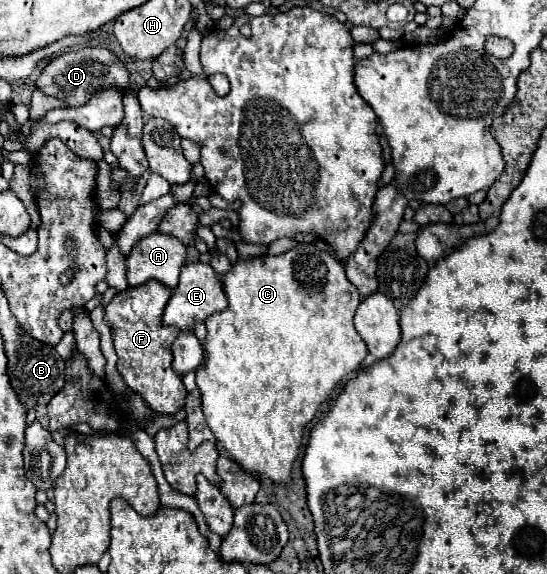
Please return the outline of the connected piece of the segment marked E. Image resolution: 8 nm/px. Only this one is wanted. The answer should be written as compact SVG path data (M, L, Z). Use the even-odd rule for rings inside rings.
M185 262L181 268L181 276L179 276L179 284L173 290L173 296L169 300L169 304L165 306L165 314L163 314L163 322L177 326L179 330L187 328L193 330L193 326L197 322L205 322L207 316L211 316L213 312L221 312L227 308L227 298L223 294L223 284L219 280L219 276L215 276L213 268L209 264L203 262Z

